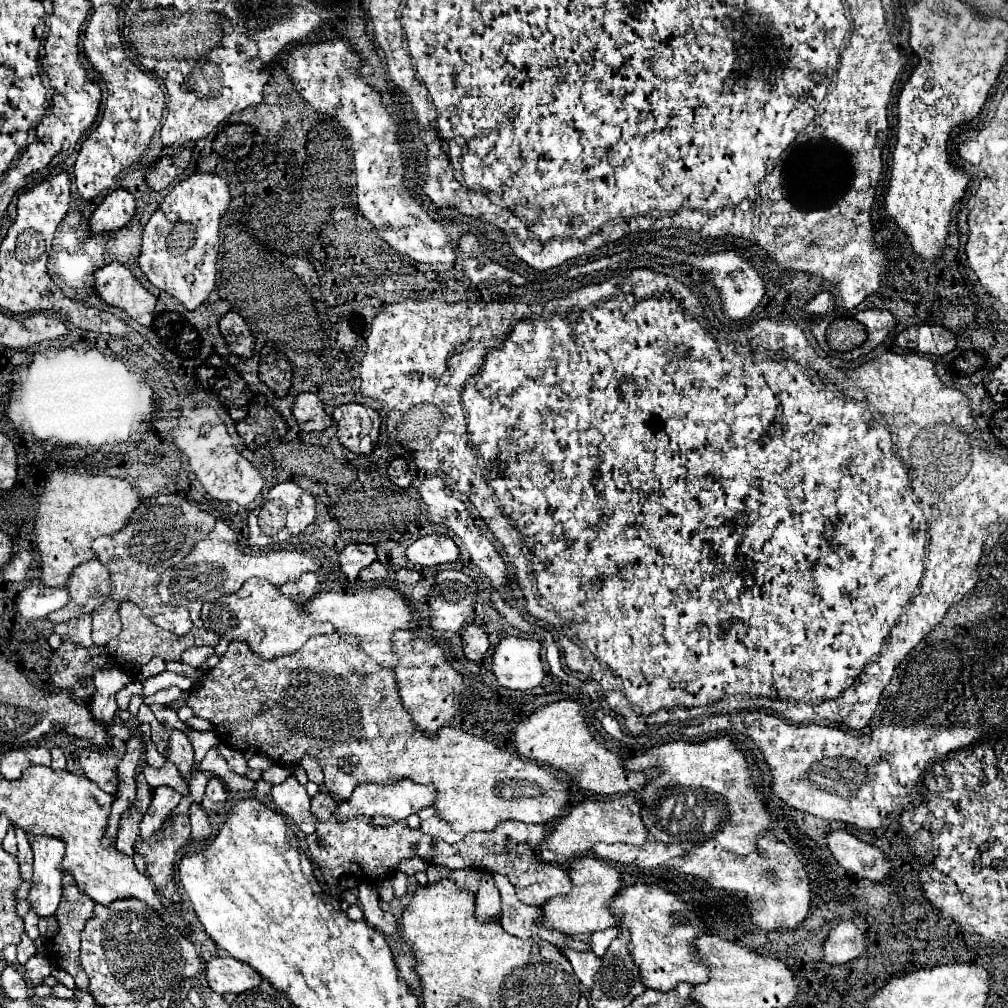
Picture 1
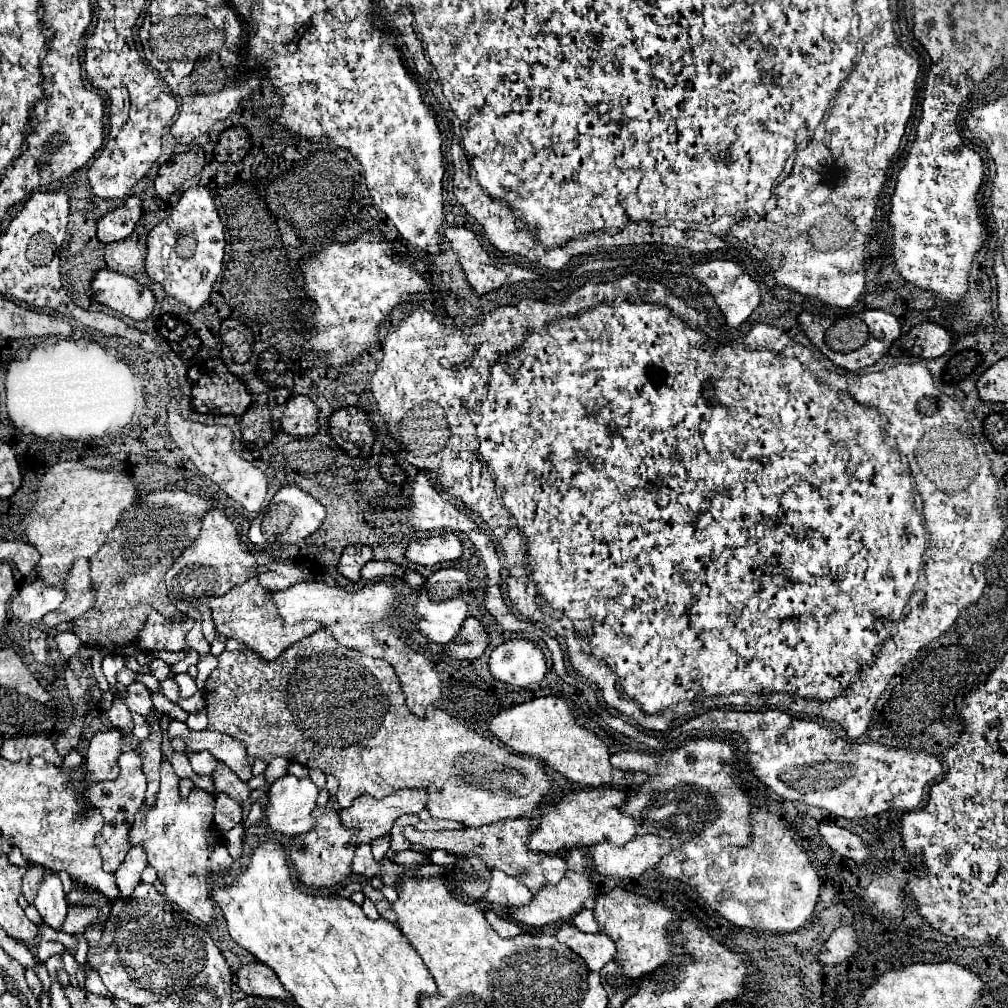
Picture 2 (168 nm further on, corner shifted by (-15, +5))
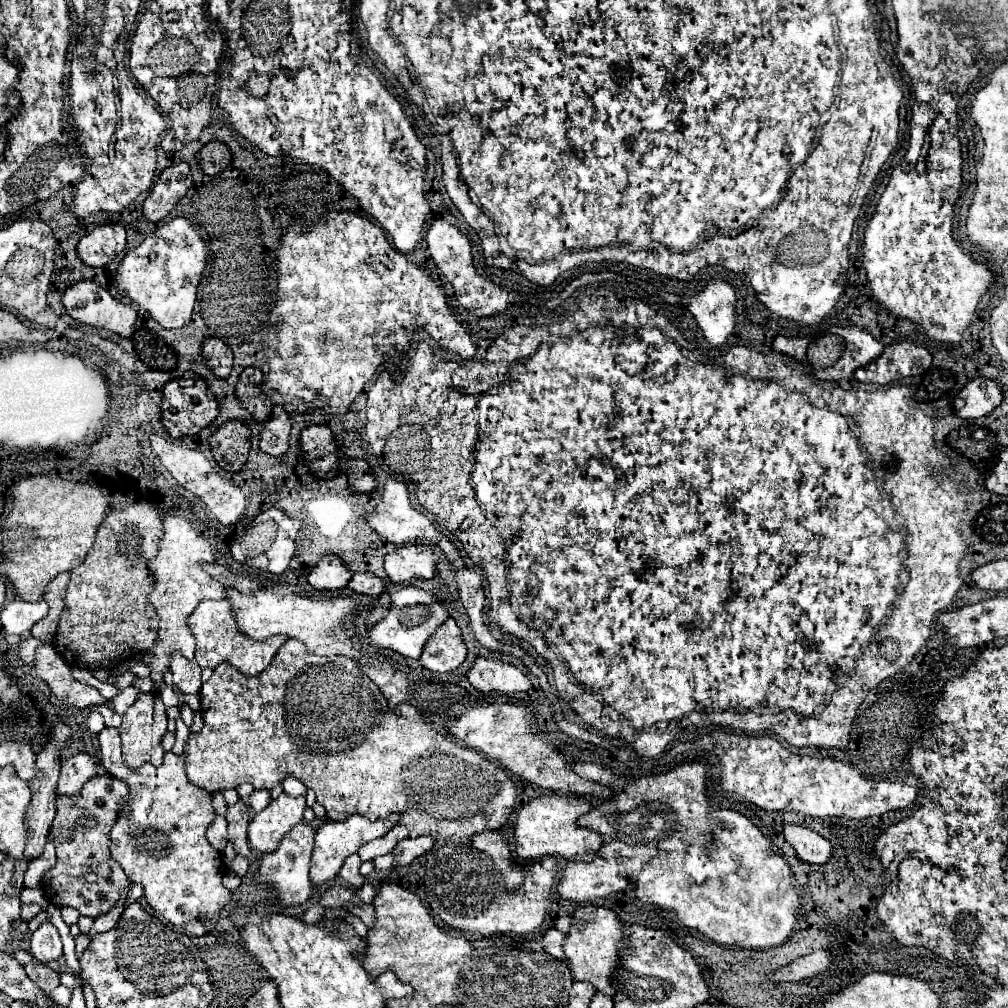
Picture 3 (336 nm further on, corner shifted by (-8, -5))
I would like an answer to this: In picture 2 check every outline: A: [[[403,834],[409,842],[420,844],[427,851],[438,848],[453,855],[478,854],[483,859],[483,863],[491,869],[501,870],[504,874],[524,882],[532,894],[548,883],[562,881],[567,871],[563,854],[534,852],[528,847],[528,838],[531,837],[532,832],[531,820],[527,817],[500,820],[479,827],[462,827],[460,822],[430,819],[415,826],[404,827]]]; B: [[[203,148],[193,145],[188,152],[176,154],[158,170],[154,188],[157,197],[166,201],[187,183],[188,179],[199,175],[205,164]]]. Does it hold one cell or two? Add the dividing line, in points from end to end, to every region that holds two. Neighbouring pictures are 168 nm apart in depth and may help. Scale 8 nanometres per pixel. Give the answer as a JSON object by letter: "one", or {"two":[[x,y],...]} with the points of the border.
{"A":{"two":[[413,826],[420,830],[444,830],[461,827]]},"B":"one"}

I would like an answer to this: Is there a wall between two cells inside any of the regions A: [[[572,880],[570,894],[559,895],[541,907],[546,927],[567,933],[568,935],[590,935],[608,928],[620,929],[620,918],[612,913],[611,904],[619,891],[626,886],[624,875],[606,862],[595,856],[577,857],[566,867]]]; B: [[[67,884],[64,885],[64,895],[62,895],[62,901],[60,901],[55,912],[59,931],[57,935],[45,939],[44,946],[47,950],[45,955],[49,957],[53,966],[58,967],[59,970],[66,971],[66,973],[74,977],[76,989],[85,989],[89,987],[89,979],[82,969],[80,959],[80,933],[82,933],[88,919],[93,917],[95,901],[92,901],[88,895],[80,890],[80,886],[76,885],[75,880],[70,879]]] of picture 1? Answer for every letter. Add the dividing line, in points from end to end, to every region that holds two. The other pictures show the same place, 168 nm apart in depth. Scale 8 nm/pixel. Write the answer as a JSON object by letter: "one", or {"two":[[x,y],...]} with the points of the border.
{"A":"one","B":"one"}

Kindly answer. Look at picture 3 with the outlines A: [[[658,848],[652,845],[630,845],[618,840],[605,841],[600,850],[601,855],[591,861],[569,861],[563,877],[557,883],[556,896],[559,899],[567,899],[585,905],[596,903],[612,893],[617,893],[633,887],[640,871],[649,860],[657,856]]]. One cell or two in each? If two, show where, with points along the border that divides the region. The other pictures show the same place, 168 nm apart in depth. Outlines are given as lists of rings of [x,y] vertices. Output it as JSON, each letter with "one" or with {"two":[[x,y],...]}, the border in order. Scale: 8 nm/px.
{"A":"one"}

